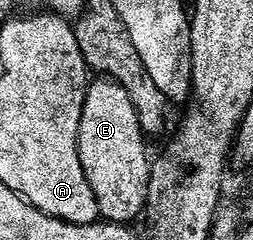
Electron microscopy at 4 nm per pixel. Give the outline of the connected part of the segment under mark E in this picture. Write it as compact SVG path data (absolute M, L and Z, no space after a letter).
M97 76L86 85L83 112L79 116L79 132L77 133L77 151L79 164L83 164L83 176L87 176L87 184L91 184L91 192L95 192L97 213L104 221L132 223L132 218L142 217L147 200L147 184L151 154L145 151L147 135L142 132L139 116L135 112L135 104L131 104L131 96L127 96L127 88L113 78Z

